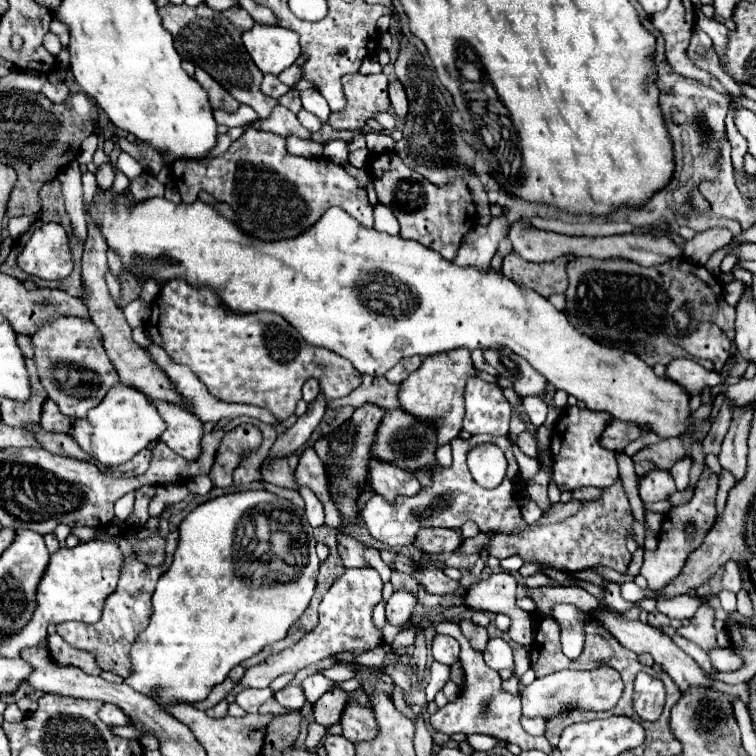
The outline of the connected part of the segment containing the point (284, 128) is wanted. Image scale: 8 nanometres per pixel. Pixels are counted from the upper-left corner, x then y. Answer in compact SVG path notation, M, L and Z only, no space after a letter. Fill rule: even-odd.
M276 104L276 108L272 110L272 114L268 118L258 118L246 126L276 132L278 136L284 136L284 138L288 138L288 136L298 136L298 138L306 138L306 140L312 138L312 134L298 122L296 114L280 104Z

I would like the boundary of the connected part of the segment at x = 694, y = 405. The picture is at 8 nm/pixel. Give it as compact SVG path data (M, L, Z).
M678 358L678 360L672 360L668 364L668 370L666 370L668 378L682 384L688 394L692 396L690 400L690 408L692 412L700 408L700 394L706 390L706 388L712 388L712 386L718 386L722 376L718 372L708 372L704 370L698 362L694 360L688 360L688 358Z

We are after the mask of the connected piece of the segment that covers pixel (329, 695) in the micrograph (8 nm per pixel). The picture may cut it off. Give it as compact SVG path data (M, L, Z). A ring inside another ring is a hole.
M358 688L354 692L346 692L346 690L330 690L326 692L316 704L314 704L314 716L316 722L330 728L332 724L340 722L340 716L344 712L344 708L348 706L348 702L356 700L356 704L360 706L368 706L368 696L364 696L364 690Z

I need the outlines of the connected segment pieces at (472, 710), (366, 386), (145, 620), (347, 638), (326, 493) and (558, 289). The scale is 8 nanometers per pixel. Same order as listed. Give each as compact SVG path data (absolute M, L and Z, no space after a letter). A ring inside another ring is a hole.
M438 622L434 624L436 632L438 634L450 634L452 638L458 640L462 652L460 652L460 662L464 666L464 672L466 672L466 684L458 696L456 702L452 704L446 704L444 708L438 708L436 714L430 716L430 724L436 732L442 732L442 734L490 734L490 736L496 736L504 742L512 742L512 744L518 744L522 750L542 750L546 754L552 752L552 746L548 744L546 738L536 738L536 736L530 736L522 724L520 724L520 718L522 718L522 708L520 708L520 698L518 696L512 696L504 690L500 690L500 676L496 670L488 668L482 660L482 654L472 650L472 646L468 644L468 640L464 638L464 634L460 632L458 624L456 622Z
M364 374L364 380L362 380L360 388L356 388L346 398L332 400L328 406L330 408L334 408L334 406L354 406L354 408L358 408L358 406L370 402L370 404L378 404L384 410L390 410L390 408L398 408L400 406L398 390L400 390L400 386L398 384L390 384L384 376L382 378L374 378L374 376Z
M124 560L118 588L114 594L108 596L100 622L96 622L96 624L64 622L64 624L58 624L58 634L72 646L92 652L102 670L108 670L108 672L114 672L114 674L126 678L130 674L130 660L128 660L130 646L134 644L136 636L150 624L150 616L152 616L150 600L152 600L158 576L162 576L168 566L170 564L164 564L160 568L146 568L142 562Z
M350 568L346 570L324 594L320 602L320 622L294 646L272 654L258 666L246 670L242 678L242 686L248 688L268 688L270 682L286 672L296 674L298 670L318 664L322 658L336 656L340 652L366 652L374 650L382 644L382 634L378 634L372 622L372 610L382 600L382 580L380 574L372 568Z
M306 448L304 454L300 456L298 468L296 468L296 482L298 486L308 486L314 490L314 494L322 500L326 514L328 514L328 526L340 526L340 510L336 508L332 496L330 496L330 488L328 488L328 474L324 468L324 462L316 456L314 448Z
M516 252L508 254L502 262L502 274L508 276L512 282L530 288L538 292L540 296L550 296L550 294L564 294L568 288L568 276L566 276L566 262L570 256L562 256L554 262L546 264L534 264L526 262Z

